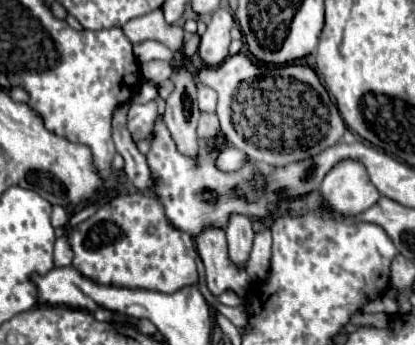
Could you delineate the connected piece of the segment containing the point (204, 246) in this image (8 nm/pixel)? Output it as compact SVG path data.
M204 229L200 237L194 239L198 255L206 267L206 281L212 295L220 295L226 289L242 289L243 296L248 293L252 283L244 269L236 269L232 261L228 261L228 243L224 237L224 229Z

